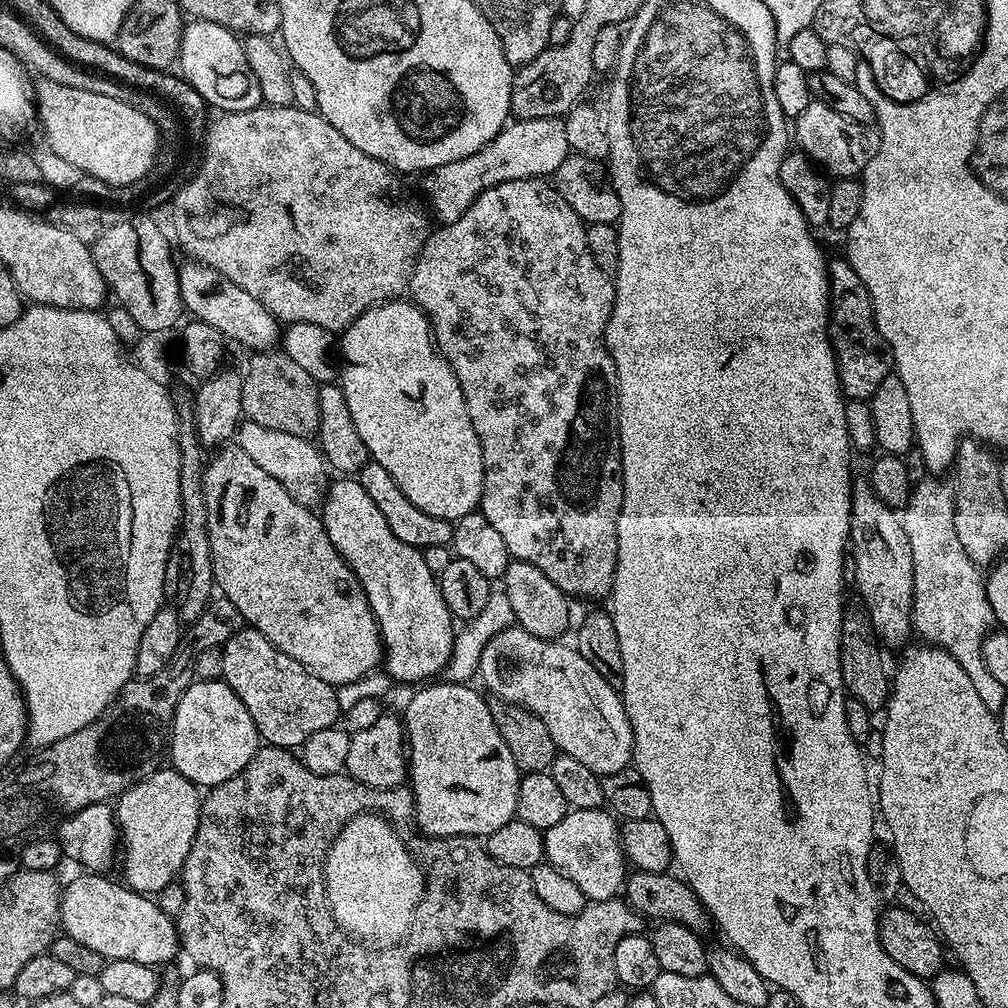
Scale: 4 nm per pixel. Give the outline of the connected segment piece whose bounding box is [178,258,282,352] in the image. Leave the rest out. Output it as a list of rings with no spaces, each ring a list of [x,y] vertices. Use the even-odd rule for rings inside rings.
[[[185,259],[179,265],[180,293],[184,299],[184,307],[197,320],[204,320],[214,330],[223,334],[225,341],[241,344],[252,352],[266,352],[277,347],[282,336],[281,321],[276,319],[254,294],[246,294],[242,286],[234,286],[230,278],[226,278],[213,268],[207,268],[197,260]]]

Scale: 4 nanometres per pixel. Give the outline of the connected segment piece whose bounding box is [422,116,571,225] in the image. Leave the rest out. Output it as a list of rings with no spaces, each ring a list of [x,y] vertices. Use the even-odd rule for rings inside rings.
[[[561,117],[514,120],[505,125],[503,131],[498,133],[482,148],[464,159],[450,162],[444,166],[429,169],[423,175],[422,186],[424,194],[441,225],[452,224],[461,217],[477,199],[487,189],[500,185],[504,181],[528,180],[548,178],[555,175],[558,166],[569,156],[571,148],[566,141],[565,124]]]

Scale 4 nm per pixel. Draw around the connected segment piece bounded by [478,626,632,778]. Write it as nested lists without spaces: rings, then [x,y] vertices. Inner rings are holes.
[[[513,626],[502,630],[498,634],[494,634],[494,638],[490,638],[490,642],[486,642],[486,650],[482,650],[482,658],[480,659],[480,667],[478,669],[479,679],[484,679],[484,684],[489,689],[491,695],[502,698],[506,702],[514,702],[522,704],[525,708],[529,708],[532,713],[538,718],[542,718],[542,722],[546,726],[546,730],[550,730],[550,738],[554,738],[557,749],[563,755],[570,758],[578,758],[578,762],[582,762],[582,766],[587,766],[588,769],[594,770],[597,776],[603,778],[621,772],[623,768],[629,767],[632,764],[632,727],[628,721],[628,715],[624,709],[624,702],[621,693],[617,689],[610,686],[610,682],[606,682],[606,678],[602,678],[602,674],[598,674],[598,670],[594,670],[594,666],[590,666],[590,662],[586,662],[586,658],[582,658],[582,654],[571,643],[560,644],[559,639],[553,638],[538,638],[534,634],[527,632],[525,628]]]

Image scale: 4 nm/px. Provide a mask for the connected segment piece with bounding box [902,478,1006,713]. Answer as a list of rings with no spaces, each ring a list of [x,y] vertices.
[[[944,478],[917,479],[912,486],[912,493],[902,512],[906,538],[910,538],[912,547],[912,569],[914,570],[914,594],[912,595],[912,626],[917,633],[921,632],[927,643],[946,650],[962,666],[962,670],[974,682],[974,690],[978,690],[978,698],[986,702],[991,712],[999,713],[1002,702],[1006,699],[1006,689],[990,670],[986,670],[986,662],[982,658],[982,646],[989,632],[994,628],[992,607],[988,601],[988,590],[985,577],[976,563],[962,550],[962,542],[958,542],[958,533],[954,530],[954,488]]]

